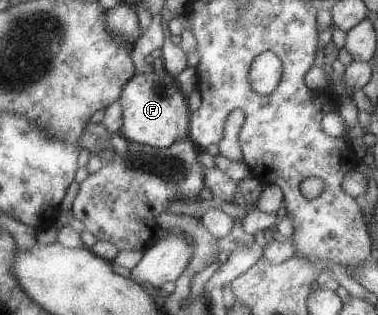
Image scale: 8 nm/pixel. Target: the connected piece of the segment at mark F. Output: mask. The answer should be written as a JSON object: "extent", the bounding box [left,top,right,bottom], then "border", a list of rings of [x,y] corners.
{"extent":[118,69,190,149],"border":[[[165,69],[159,72],[135,74],[121,91],[123,125],[118,134],[128,142],[167,149],[179,139],[190,137],[190,111],[188,100],[180,90],[178,81]]]}

